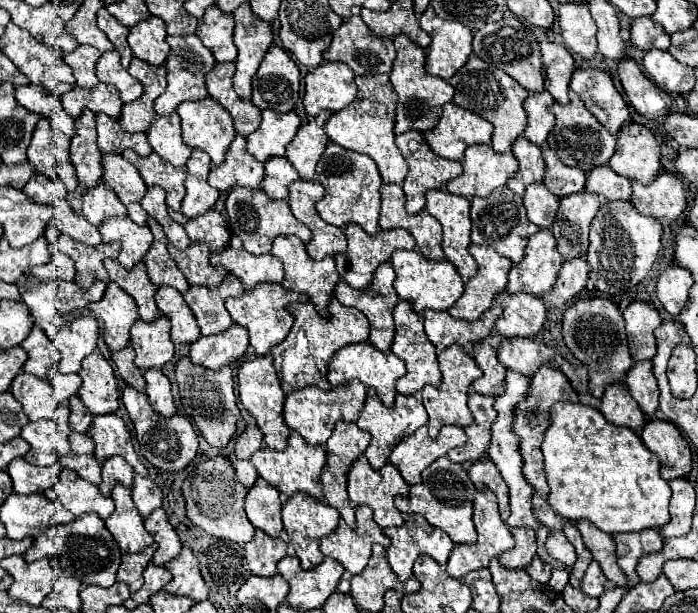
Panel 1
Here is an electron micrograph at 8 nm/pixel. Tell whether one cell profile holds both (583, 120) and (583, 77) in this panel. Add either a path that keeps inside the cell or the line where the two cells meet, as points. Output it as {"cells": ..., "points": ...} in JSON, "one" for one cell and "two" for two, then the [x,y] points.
{"cells":"two","points":[[570,90],[578,94],[586,108],[610,134],[616,135]]}

